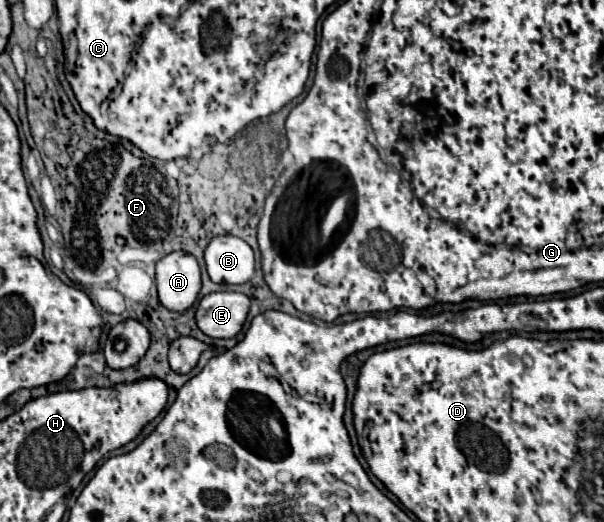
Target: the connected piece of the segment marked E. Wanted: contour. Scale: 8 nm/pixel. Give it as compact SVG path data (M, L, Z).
M210 293L196 311L196 321L202 333L212 339L236 337L250 311L250 299L244 293Z

